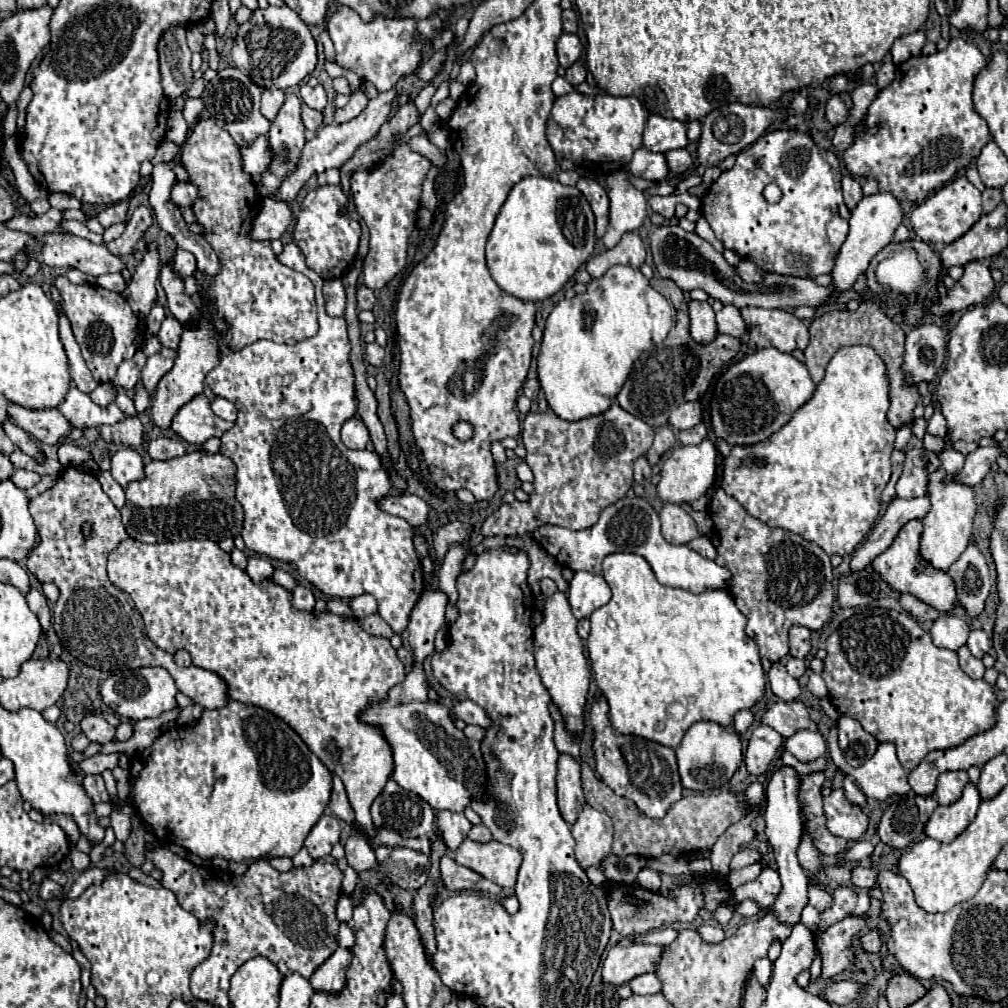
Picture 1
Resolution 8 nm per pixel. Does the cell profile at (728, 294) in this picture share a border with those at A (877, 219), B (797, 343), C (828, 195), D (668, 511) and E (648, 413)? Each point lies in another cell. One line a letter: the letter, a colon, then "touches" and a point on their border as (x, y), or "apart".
A: touches (830, 294)
B: touches (766, 308)
C: touches (790, 275)
D: apart
E: touches (669, 279)

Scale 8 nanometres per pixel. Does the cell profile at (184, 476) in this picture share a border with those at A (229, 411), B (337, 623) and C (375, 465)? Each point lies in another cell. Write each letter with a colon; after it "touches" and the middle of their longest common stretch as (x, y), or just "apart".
A: apart
B: touches (174, 541)
C: touches (235, 488)

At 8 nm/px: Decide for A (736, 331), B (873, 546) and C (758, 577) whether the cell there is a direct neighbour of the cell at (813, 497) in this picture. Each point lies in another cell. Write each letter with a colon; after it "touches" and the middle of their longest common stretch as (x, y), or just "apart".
A: apart
B: touches (868, 532)
C: touches (771, 525)

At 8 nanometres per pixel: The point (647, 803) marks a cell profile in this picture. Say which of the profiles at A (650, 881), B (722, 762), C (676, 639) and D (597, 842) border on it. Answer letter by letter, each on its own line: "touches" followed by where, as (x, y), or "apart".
A: apart
B: touches (677, 769)
C: touches (630, 734)
D: apart

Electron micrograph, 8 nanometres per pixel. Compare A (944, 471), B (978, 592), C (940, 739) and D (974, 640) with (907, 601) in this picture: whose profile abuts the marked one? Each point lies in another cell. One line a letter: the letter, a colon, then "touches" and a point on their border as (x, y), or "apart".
A: apart
B: apart
C: touches (912, 616)
D: apart

